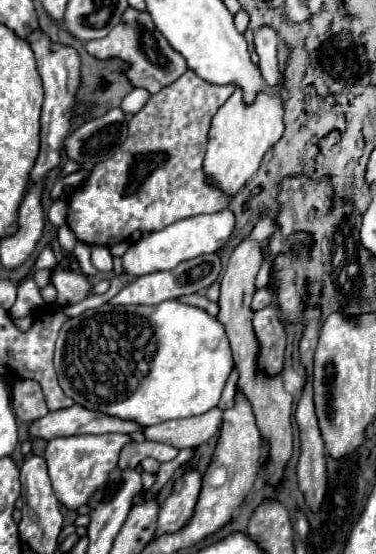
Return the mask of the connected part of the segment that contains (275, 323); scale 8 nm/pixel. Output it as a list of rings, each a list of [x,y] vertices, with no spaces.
[[[270,304],[254,312],[254,332],[260,342],[258,366],[268,374],[280,372],[286,350],[286,332],[276,306]]]

